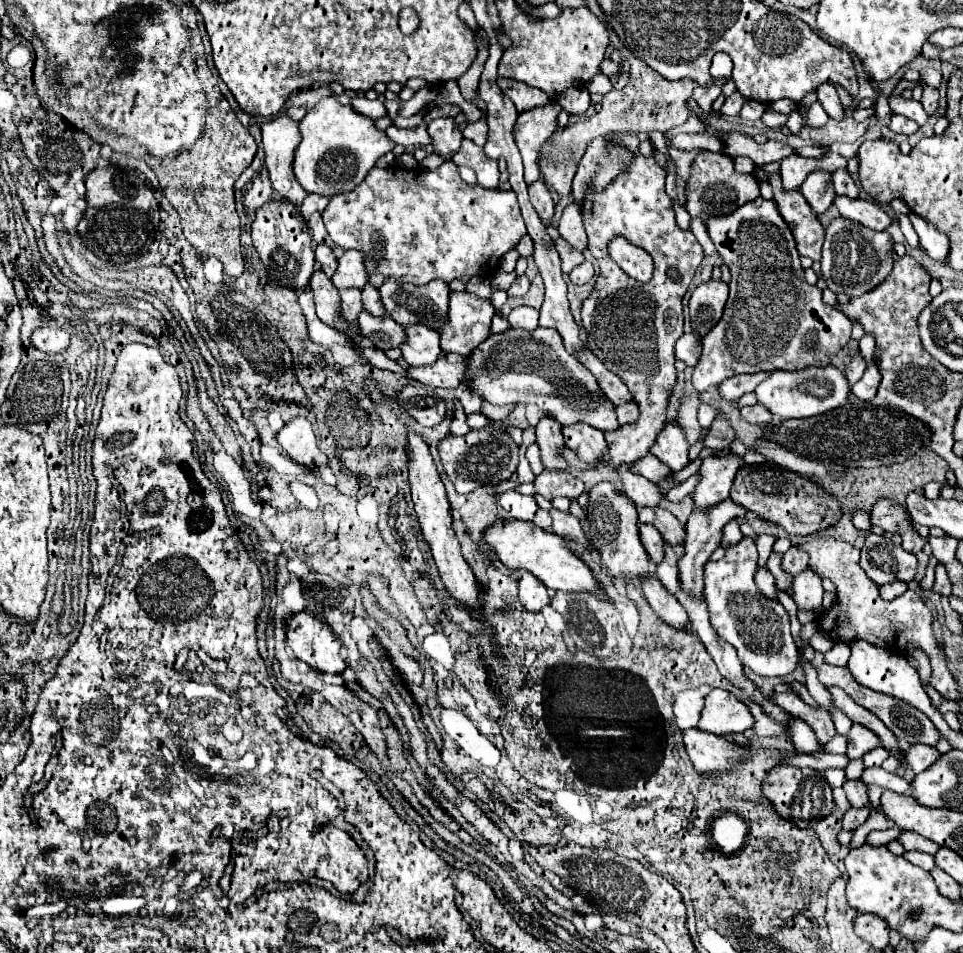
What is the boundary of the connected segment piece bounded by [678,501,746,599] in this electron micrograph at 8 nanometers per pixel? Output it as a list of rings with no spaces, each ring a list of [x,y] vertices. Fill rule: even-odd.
[[[722,501],[720,505],[712,507],[712,509],[706,509],[706,511],[698,511],[694,509],[692,515],[688,517],[688,523],[686,523],[686,539],[684,539],[684,555],[680,557],[678,561],[678,579],[680,579],[680,587],[682,591],[686,591],[688,595],[700,599],[702,597],[702,589],[704,589],[704,583],[702,583],[702,575],[704,575],[704,563],[710,559],[712,551],[720,547],[720,541],[722,541],[722,529],[724,525],[732,519],[732,517],[744,517],[744,509],[732,501]]]

